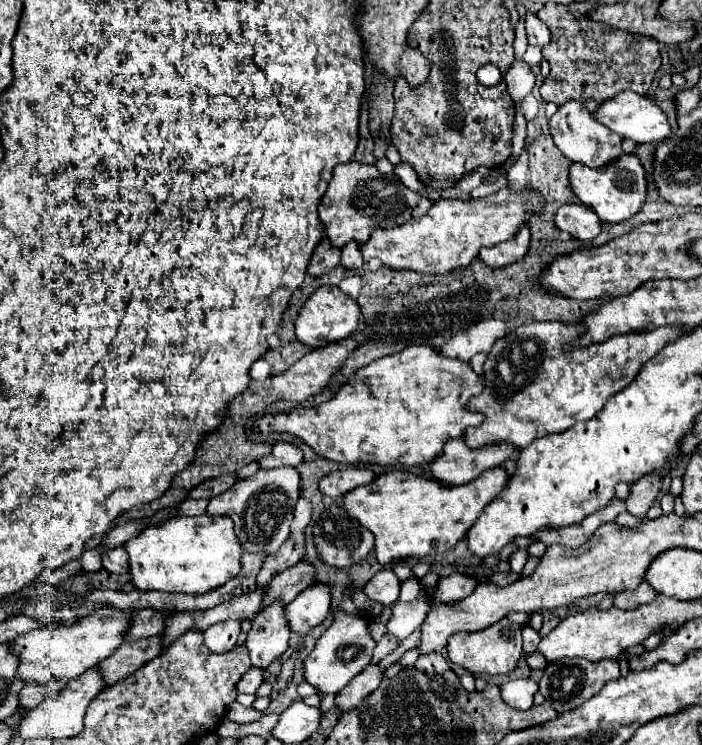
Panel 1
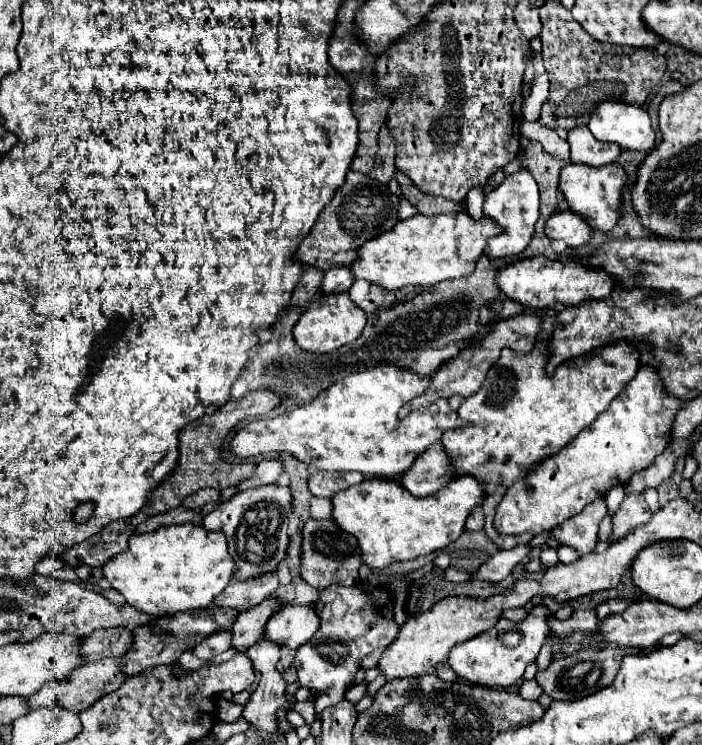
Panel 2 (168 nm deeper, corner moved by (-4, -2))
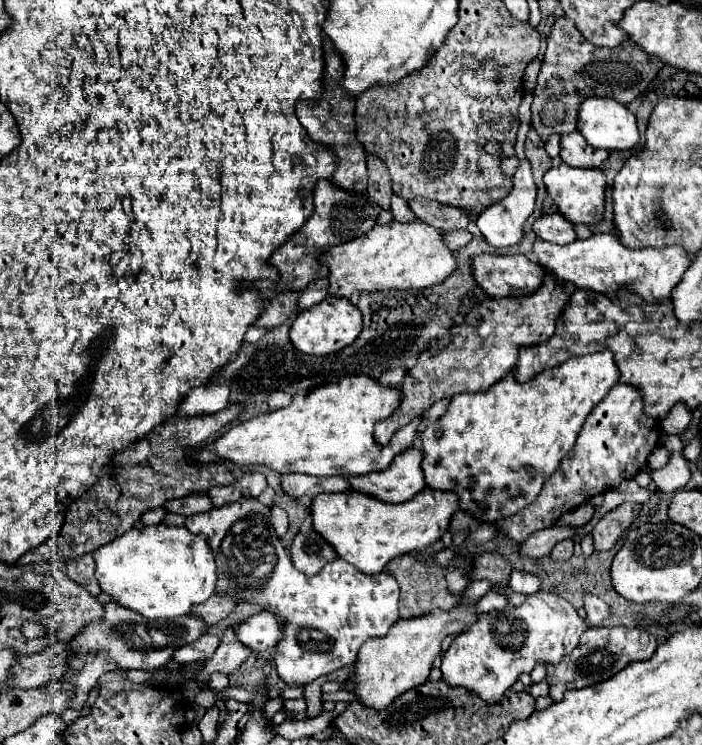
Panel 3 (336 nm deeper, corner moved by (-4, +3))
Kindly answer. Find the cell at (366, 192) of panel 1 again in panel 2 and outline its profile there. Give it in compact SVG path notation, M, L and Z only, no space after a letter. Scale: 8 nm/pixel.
M349 170L345 176L345 184L337 190L335 198L323 208L311 232L303 238L297 250L297 258L303 264L313 264L321 268L323 272L337 264L351 264L353 260L357 260L357 250L361 244L379 236L381 232L387 232L399 222L399 202L401 196L391 194L389 188L379 180Z

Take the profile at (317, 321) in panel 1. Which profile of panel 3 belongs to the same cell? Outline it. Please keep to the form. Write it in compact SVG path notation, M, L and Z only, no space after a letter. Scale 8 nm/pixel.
M329 295L321 303L313 305L309 311L301 311L297 315L297 319L291 325L291 343L301 353L321 357L321 355L329 355L329 353L337 353L343 347L351 345L357 339L357 335L361 333L361 329L363 329L361 311L355 305L351 305L349 299L337 299L337 297Z

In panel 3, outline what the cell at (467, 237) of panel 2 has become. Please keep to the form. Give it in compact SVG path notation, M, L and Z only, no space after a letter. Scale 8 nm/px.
M421 219L413 223L391 221L387 225L375 225L365 235L335 245L327 249L319 263L329 267L329 293L335 297L351 297L353 291L391 291L391 289L427 289L443 283L453 271L453 253L441 241L441 231L423 223Z

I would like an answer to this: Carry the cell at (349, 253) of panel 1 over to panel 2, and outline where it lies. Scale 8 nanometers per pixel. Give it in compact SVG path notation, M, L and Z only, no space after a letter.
M333 266L329 272L325 272L325 278L323 278L323 284L321 284L321 290L325 294L329 292L347 292L353 284L353 270L351 266Z

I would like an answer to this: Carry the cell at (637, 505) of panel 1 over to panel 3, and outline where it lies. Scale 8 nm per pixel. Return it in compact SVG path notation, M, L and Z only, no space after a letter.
M623 503L617 509L605 513L591 531L595 551L611 549L621 539L621 535L635 523L639 511L641 511L639 503Z

